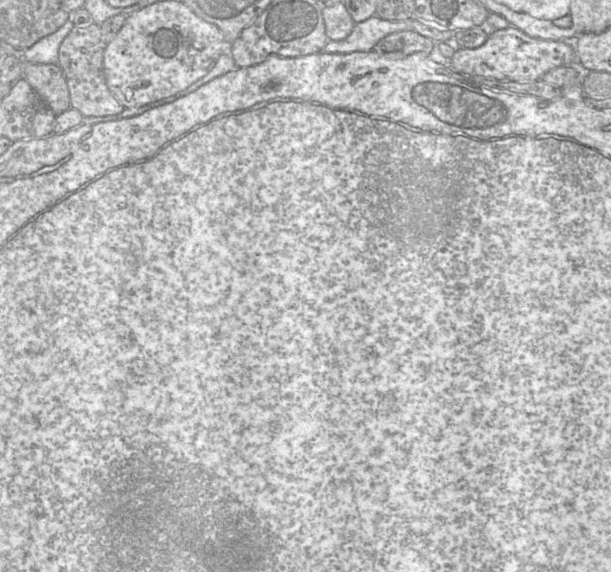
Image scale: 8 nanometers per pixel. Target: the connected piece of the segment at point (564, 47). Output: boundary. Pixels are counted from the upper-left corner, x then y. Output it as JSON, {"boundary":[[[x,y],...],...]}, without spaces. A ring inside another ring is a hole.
{"boundary":[[[514,26],[493,31],[478,48],[457,48],[450,59],[451,69],[468,78],[493,78],[520,83],[542,79],[547,71],[564,65],[578,65],[577,53],[571,40],[533,38]]]}

